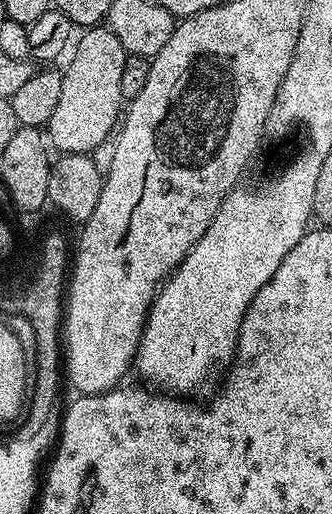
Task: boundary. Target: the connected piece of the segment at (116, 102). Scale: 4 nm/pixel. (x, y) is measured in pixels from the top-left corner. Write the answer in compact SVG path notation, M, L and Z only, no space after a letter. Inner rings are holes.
M107 25L87 28L81 35L84 36L76 52L75 47L71 52L68 68L63 68L62 93L58 106L54 108L54 117L50 117L48 122L46 135L51 146L57 147L57 152L91 156L104 142L107 144L113 138L121 122L122 69L129 54Z

